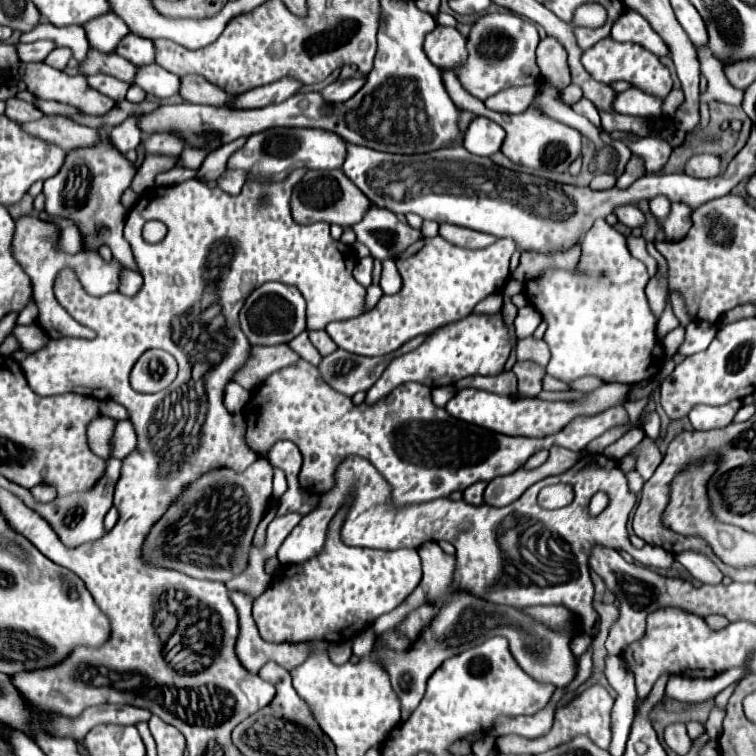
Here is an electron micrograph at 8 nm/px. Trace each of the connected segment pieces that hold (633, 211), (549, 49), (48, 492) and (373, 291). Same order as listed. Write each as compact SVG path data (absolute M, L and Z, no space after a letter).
M621 205L615 209L615 215L619 217L619 221L631 229L635 227L643 227L645 225L645 215L639 211L637 205Z
M555 37L541 39L537 47L537 65L541 69L541 75L549 83L553 83L559 92L571 83L567 67L567 51Z
M37 485L31 489L35 501L39 503L47 503L47 501L53 501L55 499L55 489L51 485Z
M371 284L367 288L367 297L365 297L365 311L369 311L373 305L377 305L377 301L381 299L381 295L383 295L383 291L381 290L379 285Z

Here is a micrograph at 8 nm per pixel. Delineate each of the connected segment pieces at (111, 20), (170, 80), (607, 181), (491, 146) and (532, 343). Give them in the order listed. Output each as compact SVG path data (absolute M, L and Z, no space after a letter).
M107 13L95 21L89 21L85 25L85 33L89 39L89 45L101 53L115 53L119 41L129 33L129 27L125 21L121 21L119 15Z
M153 63L153 65L139 67L135 85L139 85L147 95L167 99L179 93L179 81L181 81L179 77L175 77L173 73L167 73L163 67Z
M599 173L599 175L595 175L593 177L593 181L591 181L591 189L611 189L613 185L615 185L615 175L611 175L611 173Z
M475 117L469 123L469 129L465 131L463 147L475 155L489 157L489 155L501 151L503 139L505 139L503 127L499 127L497 123L493 123L487 117Z
M527 337L517 343L517 359L519 361L535 361L537 365L545 367L549 363L549 355L545 355L543 349L549 349L545 341L537 341L533 337Z

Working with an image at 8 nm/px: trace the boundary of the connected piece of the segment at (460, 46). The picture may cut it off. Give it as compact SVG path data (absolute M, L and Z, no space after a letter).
M437 25L425 39L425 53L439 69L455 71L463 61L467 61L467 37L453 27Z

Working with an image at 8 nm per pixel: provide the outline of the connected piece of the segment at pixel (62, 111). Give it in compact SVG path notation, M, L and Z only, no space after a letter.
M39 101L39 109L45 115L83 115L81 111L73 109L71 105L61 105L61 103L53 103L53 101Z

